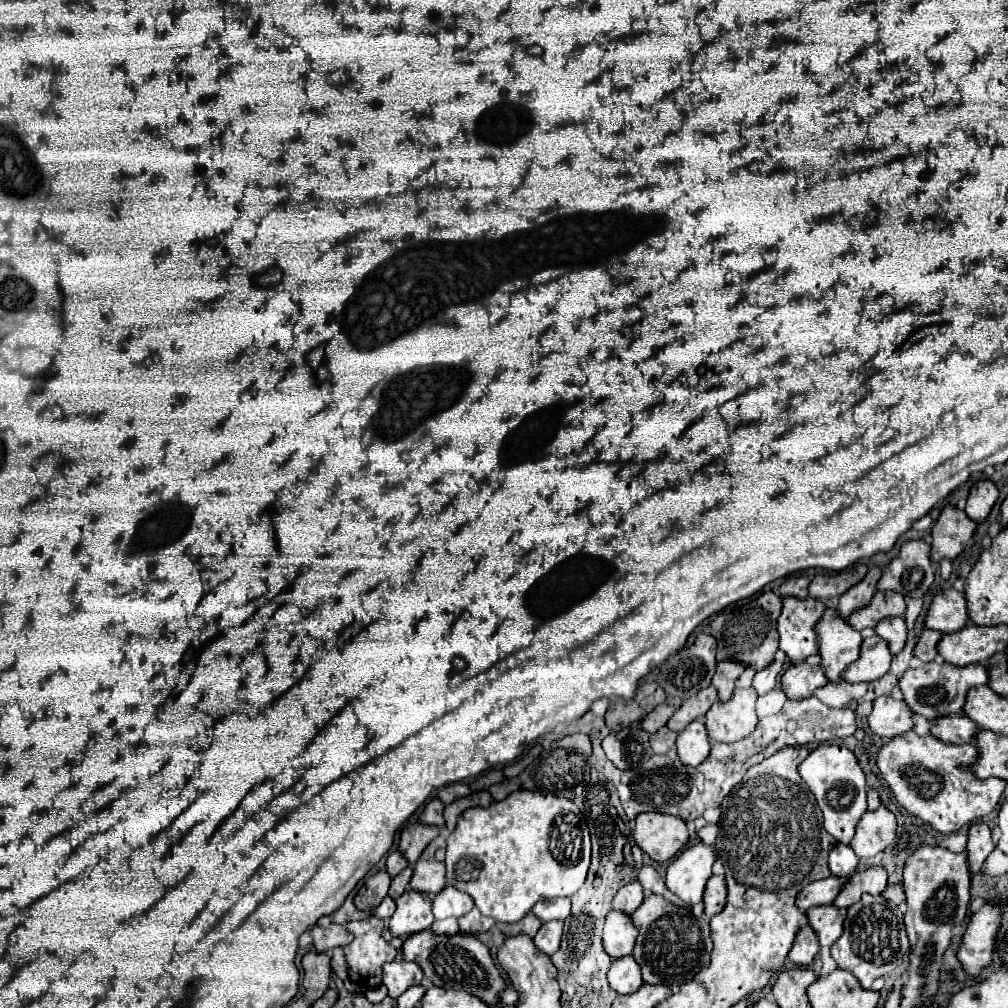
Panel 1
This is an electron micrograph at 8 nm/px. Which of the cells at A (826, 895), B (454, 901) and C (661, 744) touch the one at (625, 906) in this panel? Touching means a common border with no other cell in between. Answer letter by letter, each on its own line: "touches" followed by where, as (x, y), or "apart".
A: apart
B: apart
C: apart

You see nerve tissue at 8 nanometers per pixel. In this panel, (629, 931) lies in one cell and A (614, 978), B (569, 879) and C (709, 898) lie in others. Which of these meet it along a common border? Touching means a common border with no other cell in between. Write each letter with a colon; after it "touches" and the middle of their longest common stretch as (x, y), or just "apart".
A: touches (621, 957)
B: apart
C: apart

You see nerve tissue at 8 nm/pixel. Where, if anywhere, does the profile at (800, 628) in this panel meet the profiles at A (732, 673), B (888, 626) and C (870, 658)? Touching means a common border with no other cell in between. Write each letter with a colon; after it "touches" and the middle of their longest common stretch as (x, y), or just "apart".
A: apart
B: apart
C: apart

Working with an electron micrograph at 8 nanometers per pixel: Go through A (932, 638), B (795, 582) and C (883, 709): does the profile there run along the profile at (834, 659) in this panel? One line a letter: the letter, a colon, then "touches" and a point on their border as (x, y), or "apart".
A: apart
B: apart
C: apart

